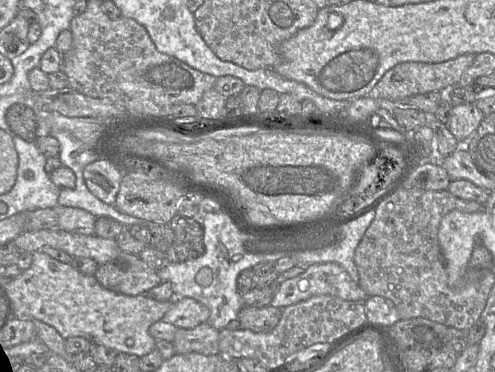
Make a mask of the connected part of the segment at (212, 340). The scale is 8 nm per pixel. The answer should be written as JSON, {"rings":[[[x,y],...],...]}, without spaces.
{"rings":[[[208,322],[190,328],[178,328],[172,344],[177,354],[197,352],[203,355],[219,354],[219,333]]]}

